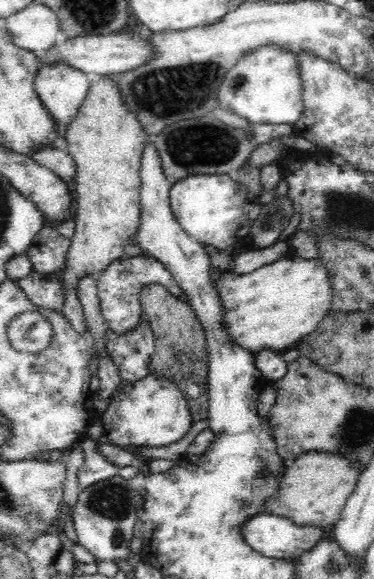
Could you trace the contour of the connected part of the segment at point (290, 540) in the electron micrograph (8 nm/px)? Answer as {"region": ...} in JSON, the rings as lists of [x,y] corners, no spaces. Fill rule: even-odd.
{"region":[[[260,514],[245,523],[241,528],[245,543],[261,555],[273,559],[295,562],[302,553],[313,549],[328,532],[320,526],[297,526],[297,523],[276,514]]]}

